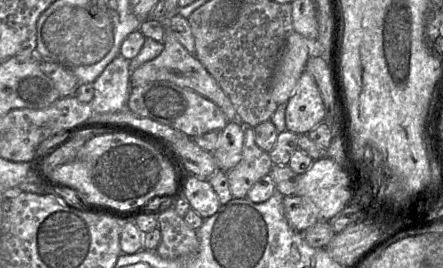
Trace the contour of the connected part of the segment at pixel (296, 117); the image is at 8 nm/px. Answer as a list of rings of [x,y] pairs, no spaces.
[[[304,71],[295,92],[287,102],[287,130],[308,134],[320,123],[328,121],[328,110],[313,76]]]

